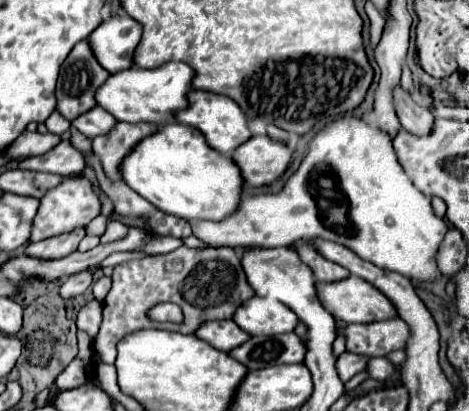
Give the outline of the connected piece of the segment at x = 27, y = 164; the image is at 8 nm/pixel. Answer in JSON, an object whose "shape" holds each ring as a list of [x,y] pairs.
{"shape":[[[61,140],[55,148],[41,156],[33,156],[29,160],[19,162],[21,170],[37,170],[37,172],[51,172],[59,176],[69,174],[81,174],[85,168],[85,158],[81,152],[77,152],[71,142]]]}

